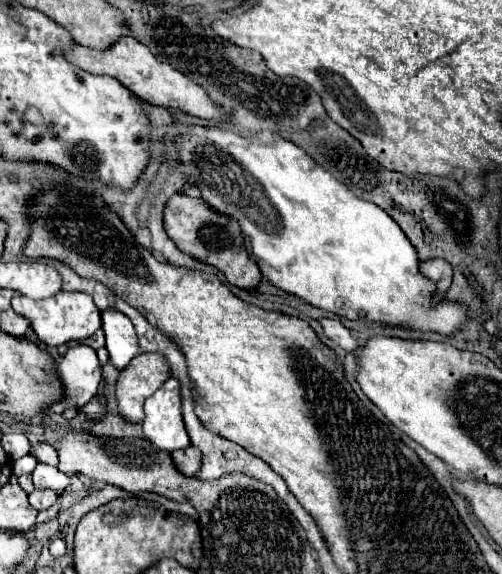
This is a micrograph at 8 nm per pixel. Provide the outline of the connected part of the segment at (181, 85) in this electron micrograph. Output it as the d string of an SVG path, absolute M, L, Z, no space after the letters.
M122 36L118 42L114 42L106 50L86 48L86 46L80 46L80 44L74 42L70 48L64 50L64 58L68 62L88 70L88 72L108 74L108 76L116 78L132 94L136 94L140 100L146 100L150 104L180 108L188 114L192 114L192 116L200 116L200 118L208 118L208 120L222 120L224 118L224 112L220 110L220 106L216 106L208 98L208 94L200 86L196 86L196 82L184 78L184 74L180 74L172 66L168 66L164 62L158 62L156 56L142 42L138 42L134 36Z

